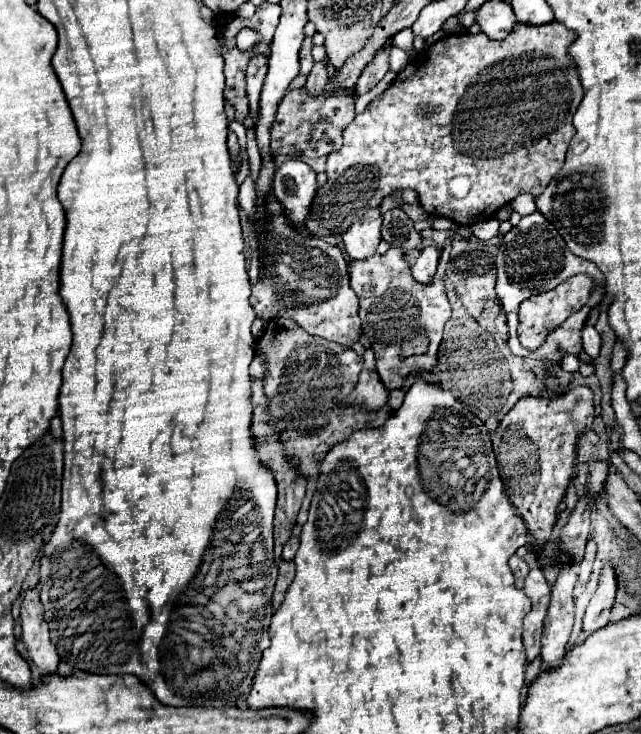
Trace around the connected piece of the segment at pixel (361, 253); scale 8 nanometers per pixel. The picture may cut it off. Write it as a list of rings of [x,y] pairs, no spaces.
[[[376,206],[370,208],[366,216],[362,216],[344,232],[344,248],[352,260],[364,260],[376,254],[376,248],[382,240],[380,226],[382,226],[382,214],[380,208]]]

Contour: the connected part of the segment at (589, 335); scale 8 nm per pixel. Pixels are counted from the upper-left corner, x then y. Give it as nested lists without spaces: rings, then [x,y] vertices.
[[[586,324],[584,330],[582,330],[582,344],[584,344],[584,352],[590,356],[590,358],[596,358],[598,352],[600,352],[600,334],[596,332],[594,326]]]

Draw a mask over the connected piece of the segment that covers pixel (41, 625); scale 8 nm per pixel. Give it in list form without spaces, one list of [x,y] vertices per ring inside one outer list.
[[[30,590],[24,598],[20,624],[22,624],[22,642],[26,644],[28,658],[36,666],[38,674],[48,676],[56,672],[60,658],[50,642],[48,624],[44,622],[44,608],[40,604],[36,590]]]

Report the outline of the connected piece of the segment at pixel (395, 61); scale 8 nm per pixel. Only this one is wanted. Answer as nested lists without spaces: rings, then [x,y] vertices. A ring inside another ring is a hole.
[[[390,46],[390,58],[388,58],[388,64],[390,64],[390,70],[392,70],[394,74],[398,74],[398,72],[402,72],[402,68],[406,68],[408,56],[406,56],[400,48]]]

